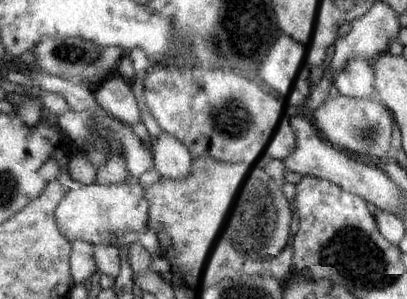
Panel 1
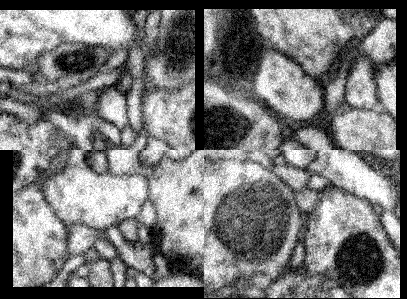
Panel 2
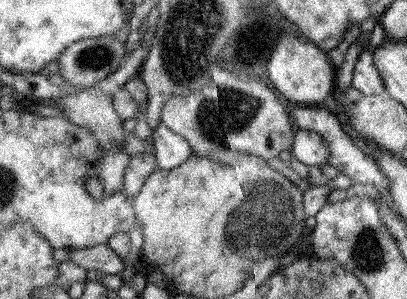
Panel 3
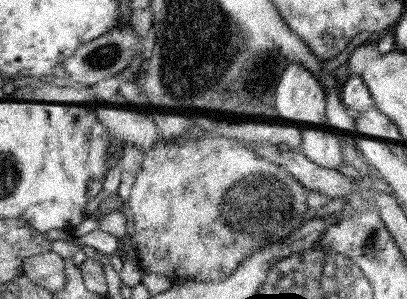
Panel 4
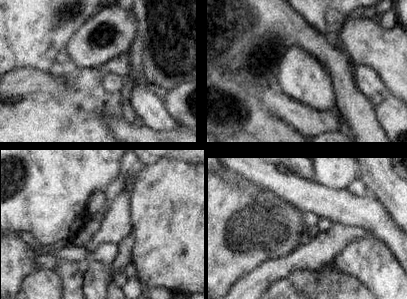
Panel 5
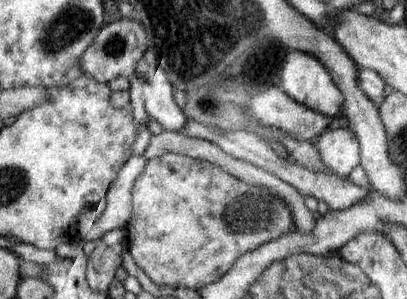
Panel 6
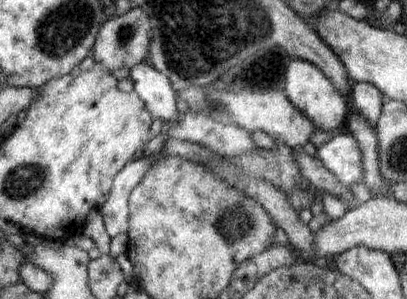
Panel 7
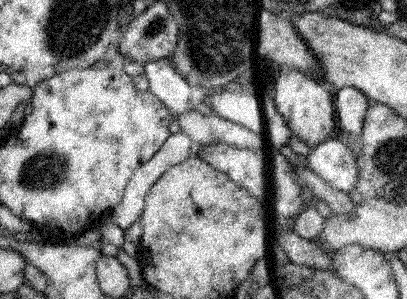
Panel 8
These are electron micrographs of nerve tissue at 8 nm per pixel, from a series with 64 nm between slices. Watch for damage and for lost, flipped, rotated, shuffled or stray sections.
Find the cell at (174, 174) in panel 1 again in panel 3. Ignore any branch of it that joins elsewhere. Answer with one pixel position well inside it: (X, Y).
(171, 149)

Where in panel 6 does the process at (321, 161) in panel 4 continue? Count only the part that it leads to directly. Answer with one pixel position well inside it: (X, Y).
(341, 150)

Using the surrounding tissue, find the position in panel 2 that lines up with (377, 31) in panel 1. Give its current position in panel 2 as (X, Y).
(383, 48)

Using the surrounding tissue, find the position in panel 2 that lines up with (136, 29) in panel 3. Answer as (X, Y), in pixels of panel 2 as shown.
(133, 29)

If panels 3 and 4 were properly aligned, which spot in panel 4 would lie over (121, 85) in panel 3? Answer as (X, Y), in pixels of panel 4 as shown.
(118, 87)

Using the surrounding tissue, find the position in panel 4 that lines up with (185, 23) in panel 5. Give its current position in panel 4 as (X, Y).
(198, 41)

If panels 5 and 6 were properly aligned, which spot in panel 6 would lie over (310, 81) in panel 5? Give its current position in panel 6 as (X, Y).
(310, 80)

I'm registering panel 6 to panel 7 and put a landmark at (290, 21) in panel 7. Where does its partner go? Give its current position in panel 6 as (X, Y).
(290, 16)

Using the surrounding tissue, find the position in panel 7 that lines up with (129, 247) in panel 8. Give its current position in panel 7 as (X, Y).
(119, 251)

